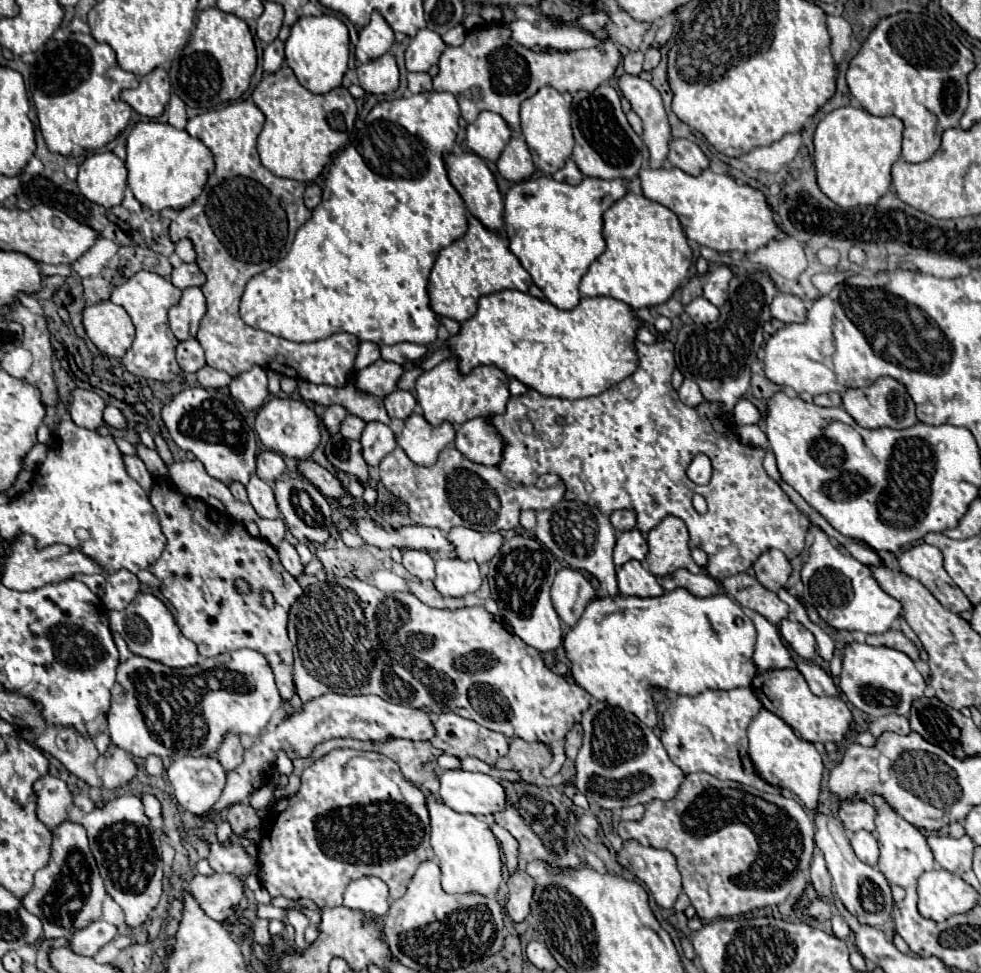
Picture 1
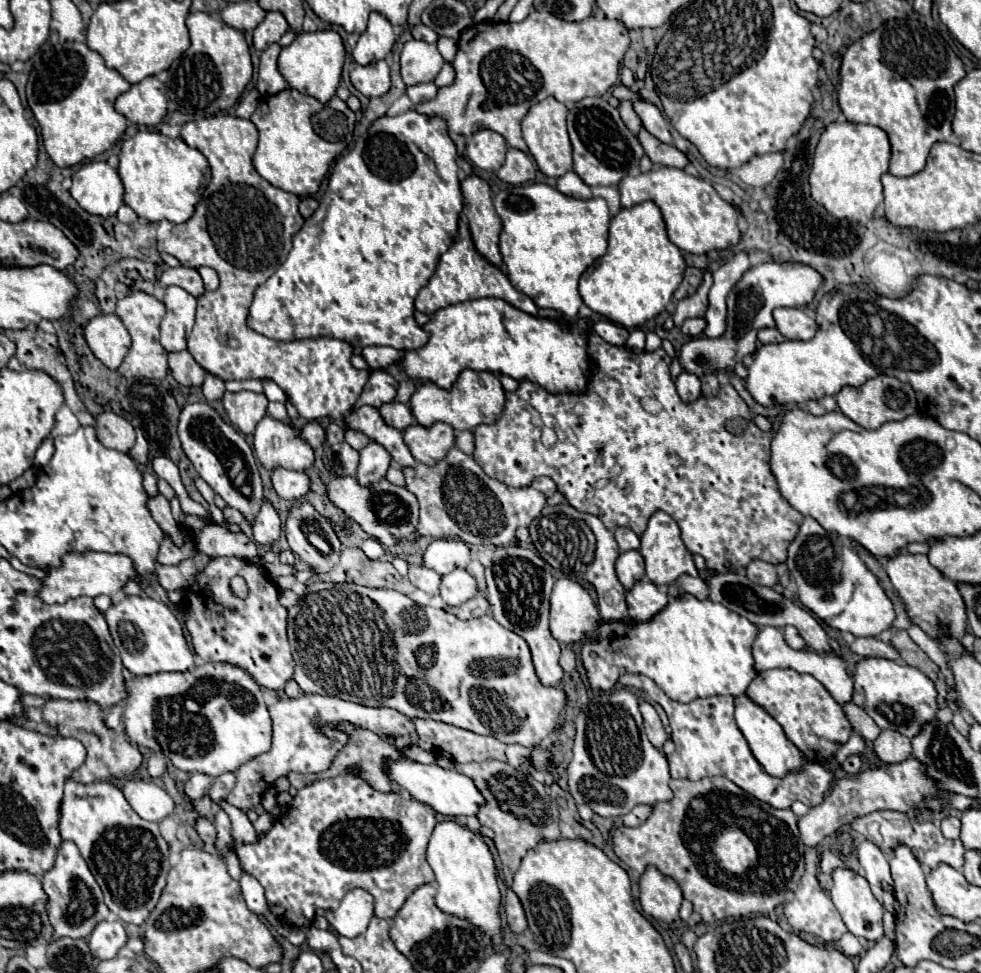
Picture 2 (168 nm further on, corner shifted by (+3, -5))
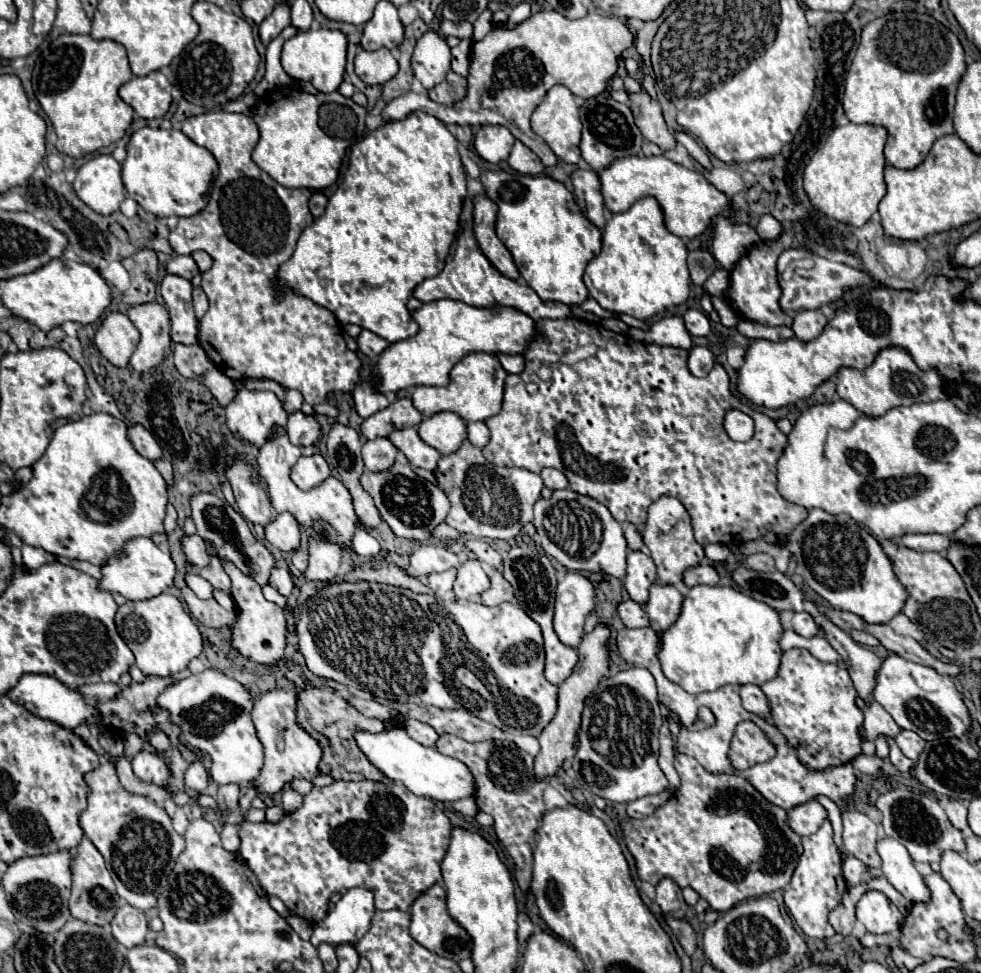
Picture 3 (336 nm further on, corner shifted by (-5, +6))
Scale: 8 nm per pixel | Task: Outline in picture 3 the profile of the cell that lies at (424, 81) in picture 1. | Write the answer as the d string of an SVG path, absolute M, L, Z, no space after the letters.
M450 71L442 83L438 83L434 89L428 91L428 95L430 95L430 99L436 101L436 103L452 105L452 103L462 101L462 99L466 97L466 89L468 89L466 77L456 75L454 71Z

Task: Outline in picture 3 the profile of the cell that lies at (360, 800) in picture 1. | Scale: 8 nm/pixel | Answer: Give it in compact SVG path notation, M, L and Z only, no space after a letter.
M336 781L332 785L324 785L324 787L314 787L308 795L304 795L304 805L296 811L296 813L286 813L282 821L278 823L250 823L244 821L238 827L238 835L240 835L240 857L242 861L254 871L254 875L258 877L262 889L268 895L274 895L278 899L284 901L284 905L300 915L302 919L306 919L310 925L314 925L316 921L322 921L328 913L328 901L332 897L332 893L346 893L352 887L366 887L368 891L372 891L374 901L376 901L376 909L400 909L400 911L410 911L412 901L416 901L416 897L420 893L424 893L424 889L430 889L434 883L442 881L442 873L440 873L440 865L442 865L442 857L448 851L448 841L452 833L452 825L448 821L448 817L436 807L436 803L428 797L418 797L414 793L410 793L408 789L404 789L404 785L396 783L396 781Z

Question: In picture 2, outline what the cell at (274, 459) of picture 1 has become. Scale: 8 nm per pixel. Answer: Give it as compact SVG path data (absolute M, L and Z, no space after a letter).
M274 468L270 480L278 496L286 500L300 500L310 488L310 478L304 472L296 472L288 468Z

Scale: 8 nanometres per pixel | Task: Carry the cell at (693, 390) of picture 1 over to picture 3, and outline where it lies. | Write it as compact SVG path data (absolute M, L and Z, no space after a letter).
M692 347L688 367L696 377L706 377L714 365L714 353L708 347Z

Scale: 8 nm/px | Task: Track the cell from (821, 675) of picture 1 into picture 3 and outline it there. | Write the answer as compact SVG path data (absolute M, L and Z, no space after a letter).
M872 701L864 709L864 741L862 741L864 755L874 755L874 741L878 735L888 735L894 739L898 733L900 727L882 705Z

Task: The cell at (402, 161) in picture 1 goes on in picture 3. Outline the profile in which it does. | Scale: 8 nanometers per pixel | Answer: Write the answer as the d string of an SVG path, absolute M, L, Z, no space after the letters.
M414 111L404 121L386 123L386 125L374 129L372 133L368 133L356 145L352 145L348 171L344 173L344 177L342 177L338 189L334 191L334 195L328 199L326 213L322 217L314 219L314 223L304 229L304 233L298 239L298 245L296 245L292 257L286 263L282 263L282 267L278 271L278 283L284 285L284 287L294 289L294 293L308 297L314 303L330 309L342 325L348 325L348 323L360 325L362 329L368 329L368 331L380 335L382 339L386 339L390 343L396 343L396 341L402 341L402 339L408 339L408 337L416 335L418 333L418 325L410 317L410 311L406 309L406 301L408 301L408 297L412 295L412 291L414 291L414 287L418 283L422 283L428 277L434 277L436 273L440 273L440 269L444 269L446 255L450 251L452 241L456 239L458 215L462 211L462 201L466 197L466 171L462 167L462 161L460 161L456 145L458 145L458 141L452 137L452 133L446 129L446 125L442 121L438 121L436 117L424 113L424 111Z

